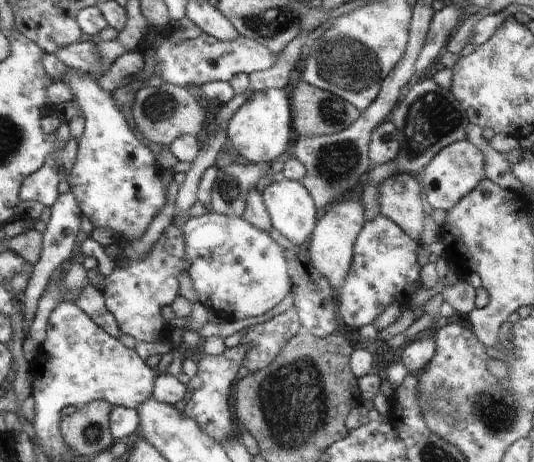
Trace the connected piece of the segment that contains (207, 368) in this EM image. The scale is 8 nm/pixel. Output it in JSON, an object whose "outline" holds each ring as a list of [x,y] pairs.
{"outline":[[[239,344],[233,348],[226,348],[220,355],[204,355],[198,363],[198,377],[202,379],[202,387],[190,393],[186,398],[187,403],[182,410],[184,415],[188,415],[190,419],[196,419],[196,423],[203,428],[203,431],[216,439],[218,443],[222,443],[226,437],[232,436],[234,433],[234,421],[232,421],[232,413],[230,413],[230,387],[232,383],[237,381],[238,369],[242,367],[242,359],[247,355],[248,347]]]}

